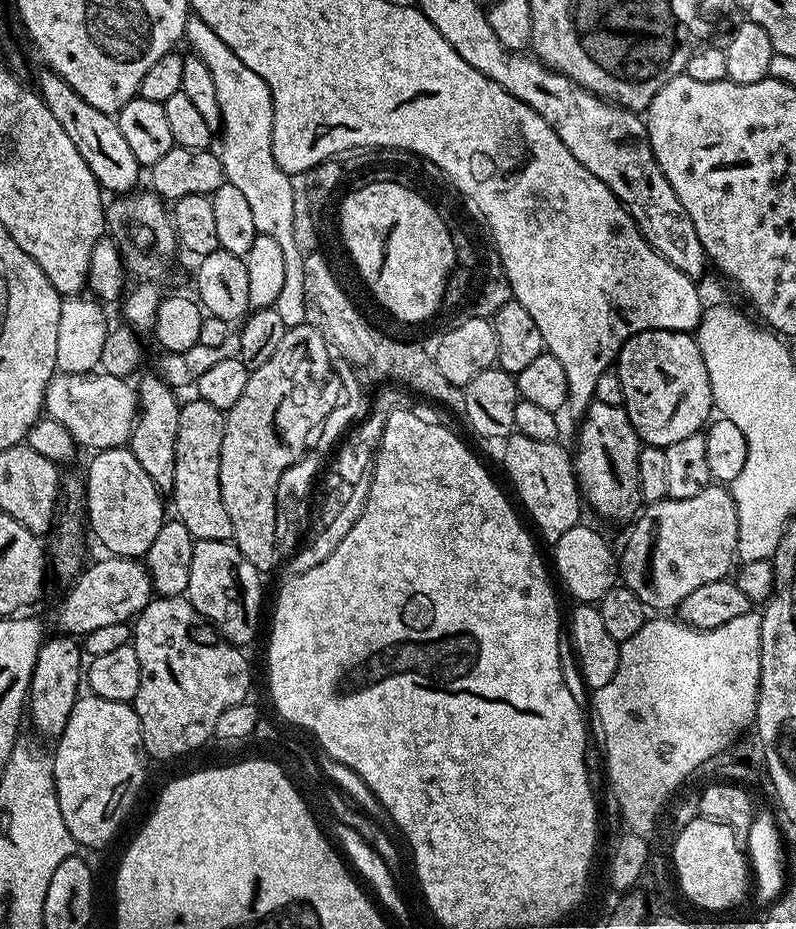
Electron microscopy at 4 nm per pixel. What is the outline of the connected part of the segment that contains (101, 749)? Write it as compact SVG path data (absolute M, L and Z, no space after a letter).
M91 694L81 695L74 710L70 710L64 733L58 737L55 744L52 777L56 779L56 797L62 810L62 822L66 822L66 830L70 830L77 845L100 848L115 838L120 823L127 818L128 811L144 784L146 753L136 709L131 703L114 702Z

